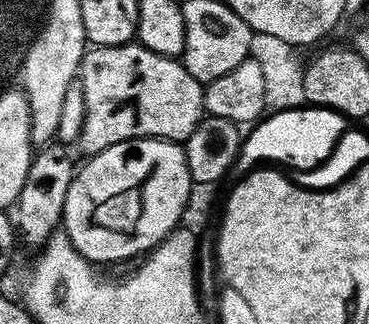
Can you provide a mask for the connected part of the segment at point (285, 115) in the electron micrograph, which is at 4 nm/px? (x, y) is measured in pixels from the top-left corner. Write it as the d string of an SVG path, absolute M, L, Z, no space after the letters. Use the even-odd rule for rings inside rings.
M300 107L274 112L260 120L251 129L249 137L244 138L232 174L242 177L262 164L261 161L285 161L293 157L297 157L305 167L317 167L331 155L346 127L344 116L327 108Z

